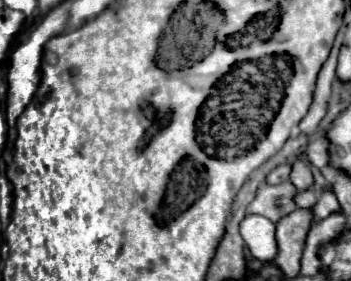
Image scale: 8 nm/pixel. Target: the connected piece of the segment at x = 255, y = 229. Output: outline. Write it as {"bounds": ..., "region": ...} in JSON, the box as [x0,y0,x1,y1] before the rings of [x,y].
{"bounds":[240,215,278,263],"region":[[[248,215],[240,223],[240,235],[244,237],[252,257],[262,263],[274,261],[278,253],[275,232],[276,225],[265,217]]]}

